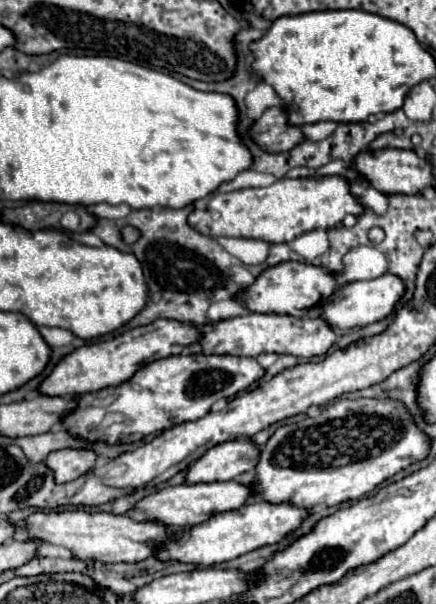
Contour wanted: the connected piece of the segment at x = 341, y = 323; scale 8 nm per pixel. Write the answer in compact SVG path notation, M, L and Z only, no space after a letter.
M381 275L377 279L359 281L359 283L347 283L339 287L325 303L321 301L323 317L325 321L335 329L347 329L347 327L365 327L375 321L387 319L397 305L397 301L405 295L405 283L397 275Z

